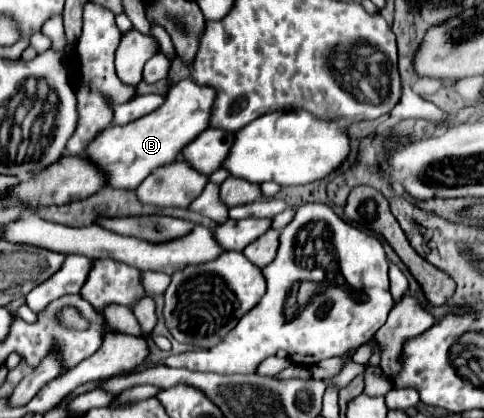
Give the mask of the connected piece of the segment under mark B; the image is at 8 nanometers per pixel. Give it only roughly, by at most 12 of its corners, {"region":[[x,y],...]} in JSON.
{"region":[[212,88],[166,102],[88,142],[106,186],[134,190],[206,130]]}

